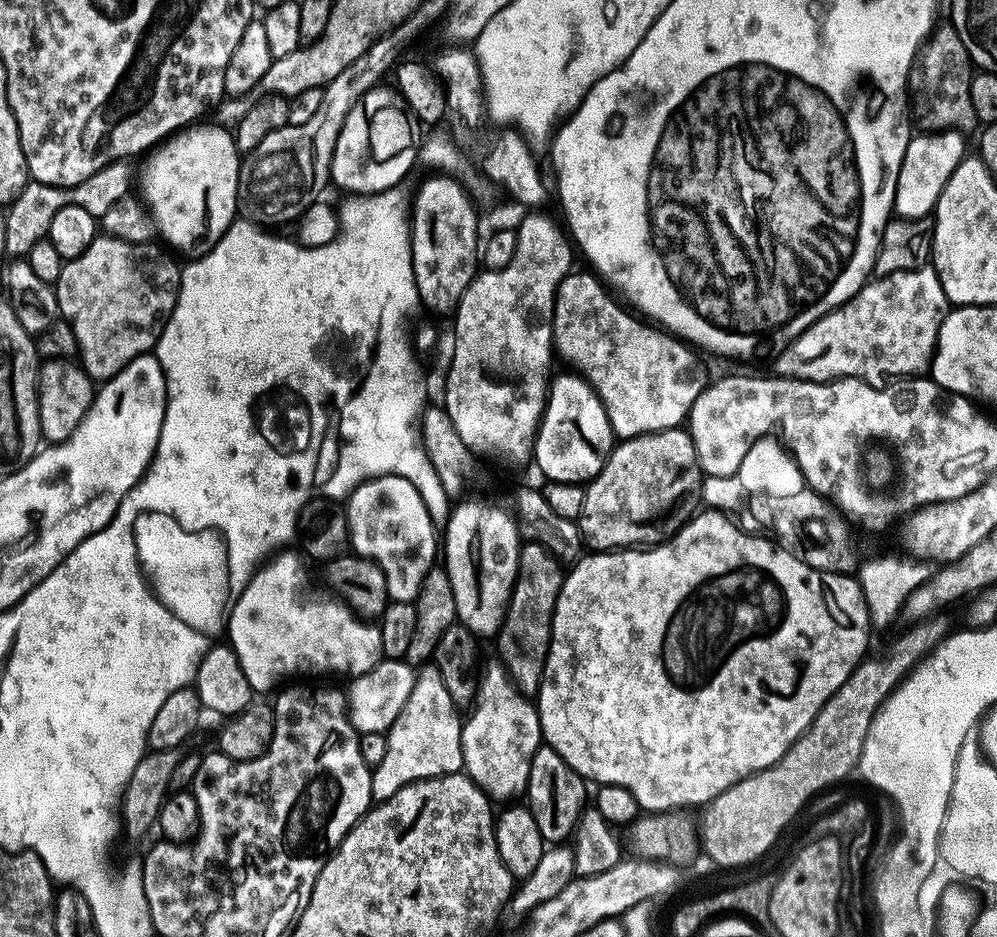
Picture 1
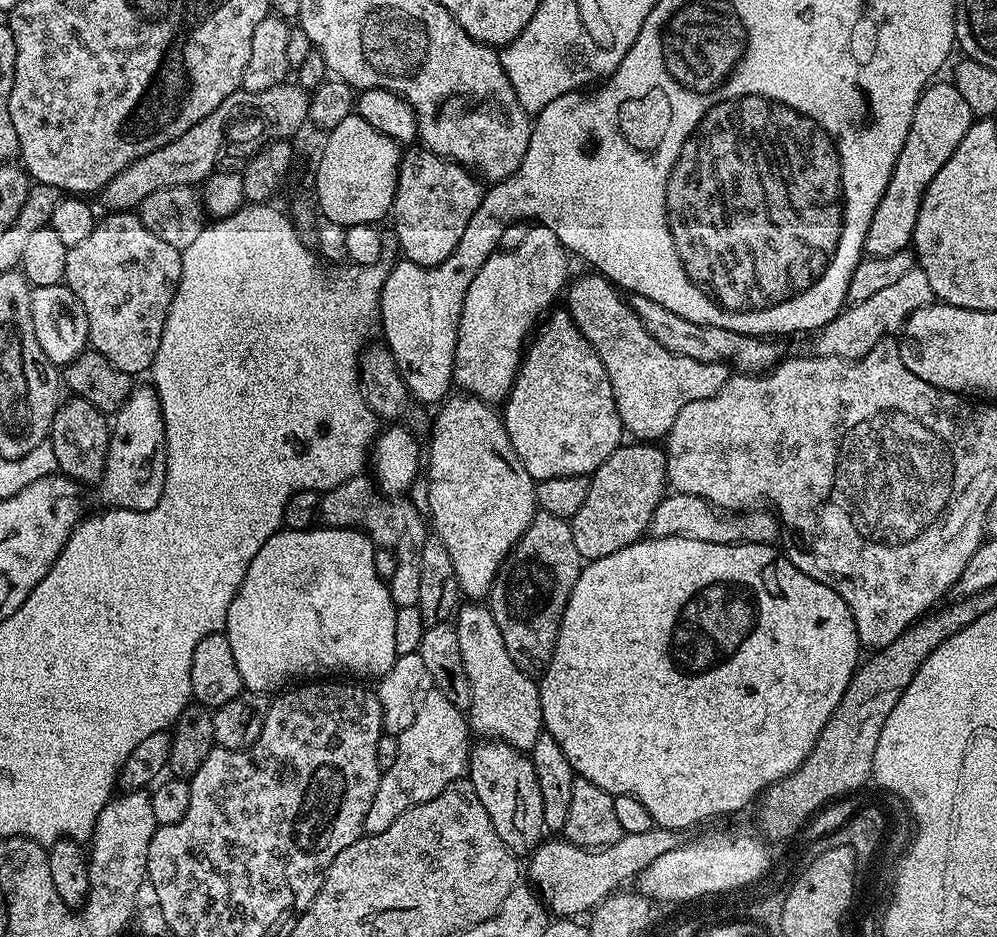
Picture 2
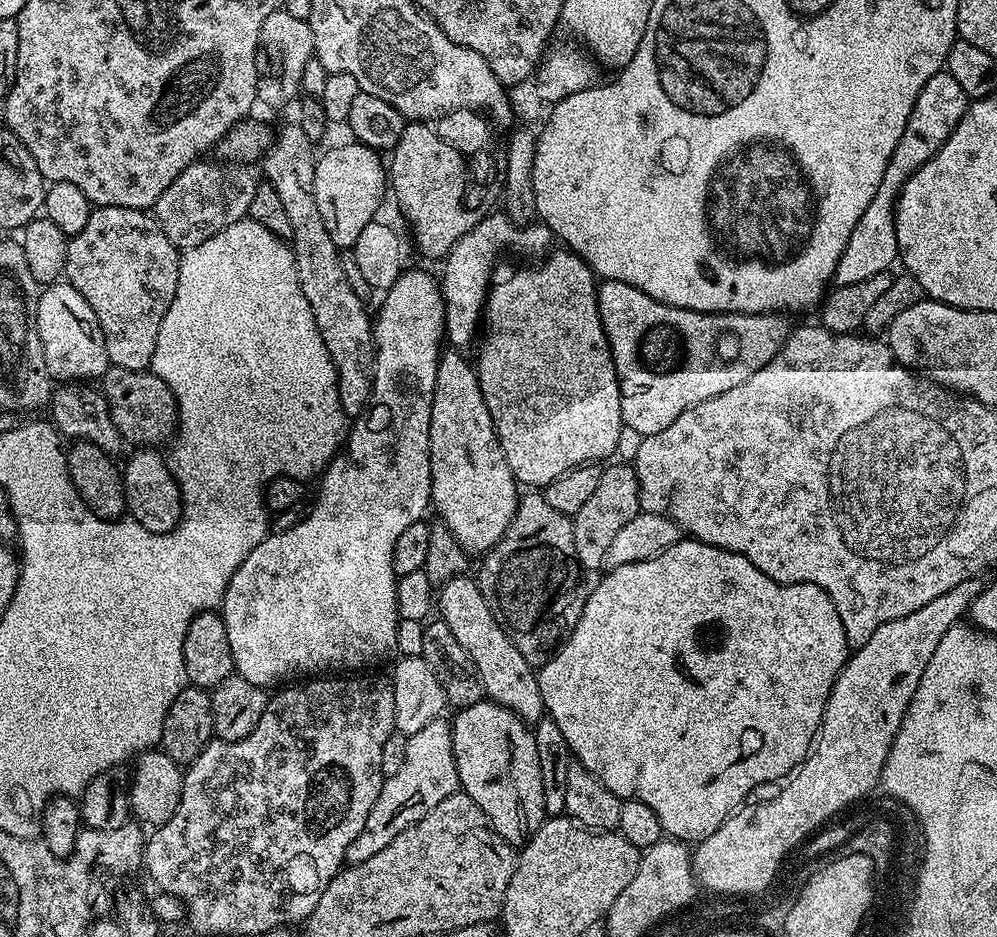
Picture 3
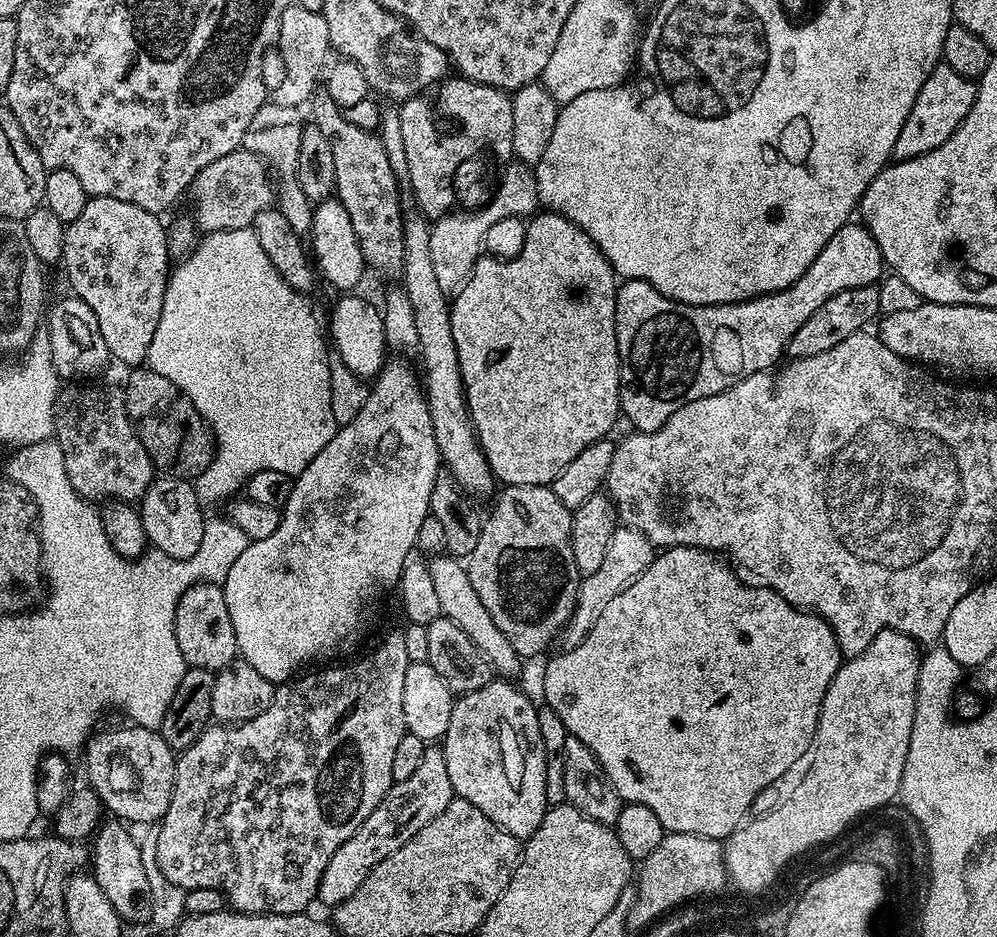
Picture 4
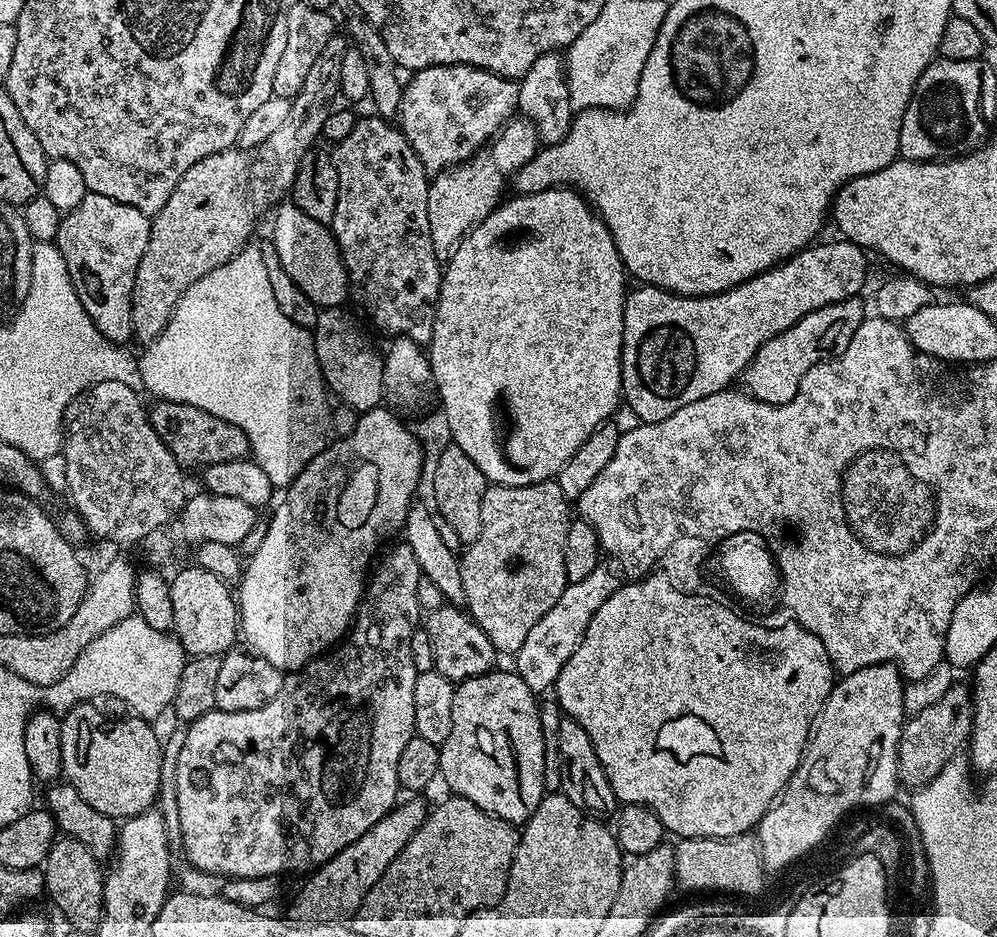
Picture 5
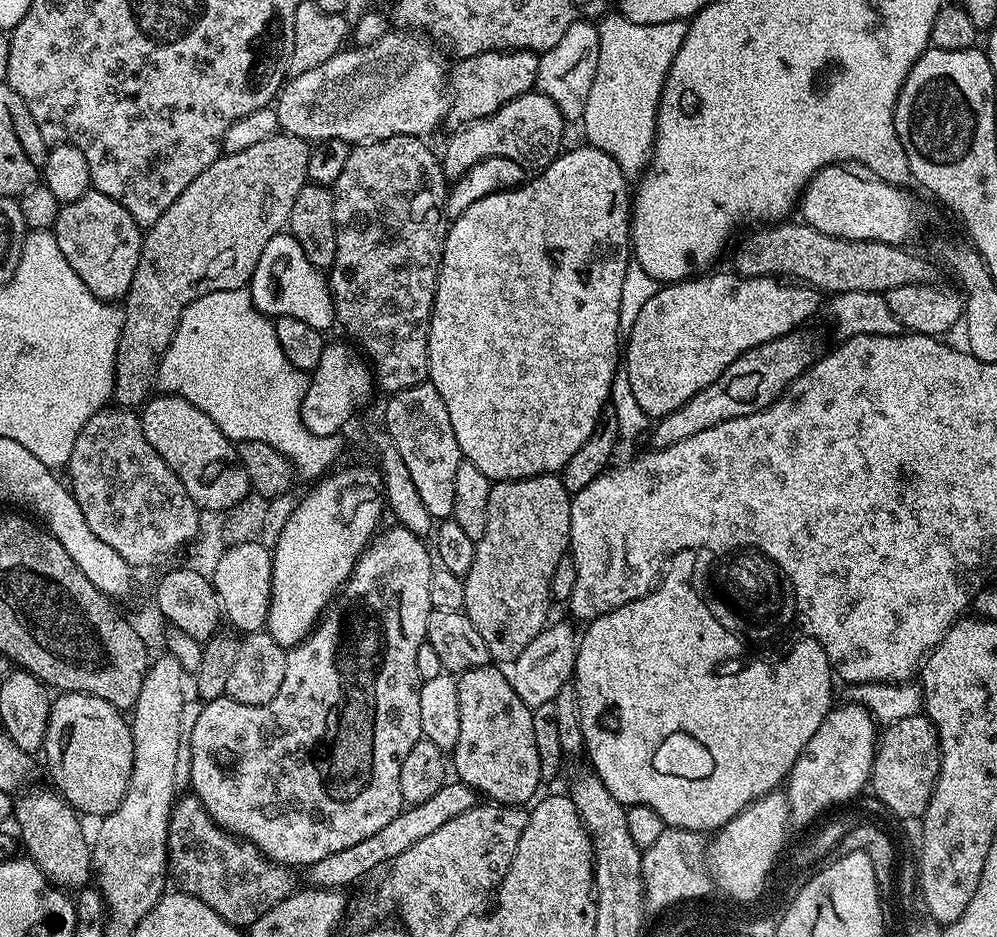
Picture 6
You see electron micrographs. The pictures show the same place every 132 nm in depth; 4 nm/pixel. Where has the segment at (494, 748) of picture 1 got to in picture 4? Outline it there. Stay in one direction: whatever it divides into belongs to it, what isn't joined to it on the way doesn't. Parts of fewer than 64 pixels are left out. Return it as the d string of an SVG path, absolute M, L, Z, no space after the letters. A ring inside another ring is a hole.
M441 554L432 561L427 561L426 567L430 579L434 582L434 595L438 598L440 614L450 618L450 622L457 624L466 634L466 638L470 638L470 642L478 646L478 650L484 655L497 677L512 678L522 664L522 657L516 653L514 646L510 646L510 638L506 638L506 634L498 630L494 618L490 618L490 610L482 606L482 598L478 598L474 585L470 582L467 567L457 557L447 554Z

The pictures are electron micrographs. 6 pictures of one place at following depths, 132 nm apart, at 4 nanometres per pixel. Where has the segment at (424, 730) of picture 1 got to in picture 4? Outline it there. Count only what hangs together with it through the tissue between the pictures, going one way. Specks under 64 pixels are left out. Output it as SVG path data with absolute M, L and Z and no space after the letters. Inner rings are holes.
M425 747L418 770L414 770L410 778L395 781L382 802L378 802L370 818L366 818L366 822L362 822L362 826L354 830L351 838L342 842L338 850L334 850L334 858L330 858L320 879L319 903L335 906L350 898L350 894L354 894L354 890L362 886L371 868L390 858L394 850L402 850L402 846L406 846L406 842L410 842L410 838L414 838L414 834L418 834L418 830L422 830L426 822L438 818L438 814L442 814L442 810L450 806L452 799L454 793L450 786L450 773L446 770L443 747Z

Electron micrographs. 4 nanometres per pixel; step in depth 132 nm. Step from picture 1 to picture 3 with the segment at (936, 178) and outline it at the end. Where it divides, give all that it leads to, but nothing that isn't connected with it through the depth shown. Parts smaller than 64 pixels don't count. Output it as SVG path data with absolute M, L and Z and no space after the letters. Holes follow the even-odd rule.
M941 70L922 86L914 106L910 110L910 118L906 118L906 130L902 130L902 138L898 138L898 146L894 146L894 154L890 154L890 162L886 162L886 174L882 174L882 182L878 182L878 194L870 198L870 206L866 206L862 218L854 226L850 234L850 242L846 242L846 250L838 258L838 266L834 277L837 285L850 282L863 282L874 274L889 271L898 260L898 238L896 237L896 199L905 182L919 170L923 164L930 162L938 150L950 138L954 126L962 118L969 106L969 98L954 82L947 70Z

